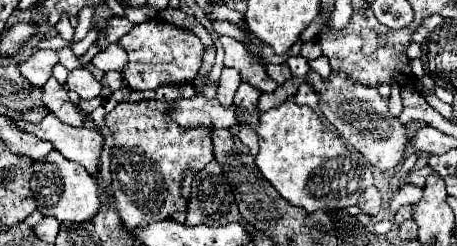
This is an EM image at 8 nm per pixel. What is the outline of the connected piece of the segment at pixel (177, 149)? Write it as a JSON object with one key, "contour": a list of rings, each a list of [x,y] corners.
{"contour":[[[124,101],[104,117],[104,125],[114,137],[110,173],[116,209],[128,229],[140,229],[152,221],[162,221],[174,211],[186,211],[186,203],[180,195],[182,173],[186,169],[200,171],[214,159],[208,129],[180,127],[178,123],[172,123],[164,111],[168,111],[168,103]]]}

